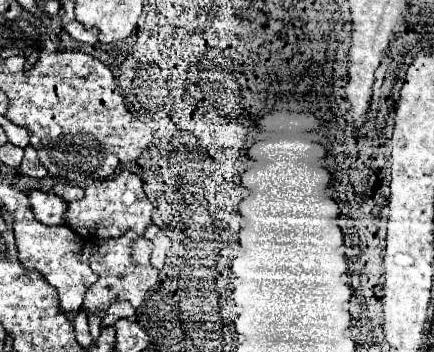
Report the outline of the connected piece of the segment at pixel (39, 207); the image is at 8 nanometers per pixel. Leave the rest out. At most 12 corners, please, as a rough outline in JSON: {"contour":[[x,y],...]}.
{"contour":[[29,192],[35,218],[47,226],[63,226],[65,200],[55,194]]}

